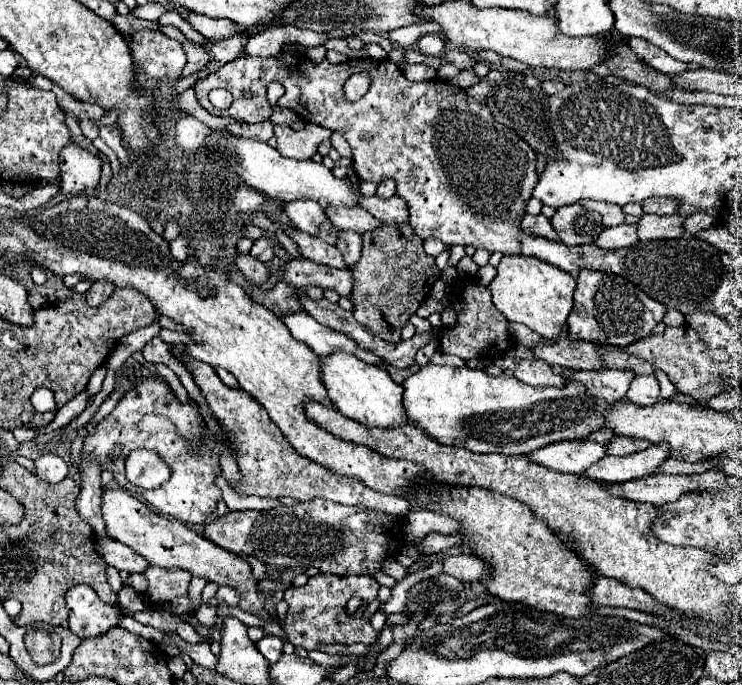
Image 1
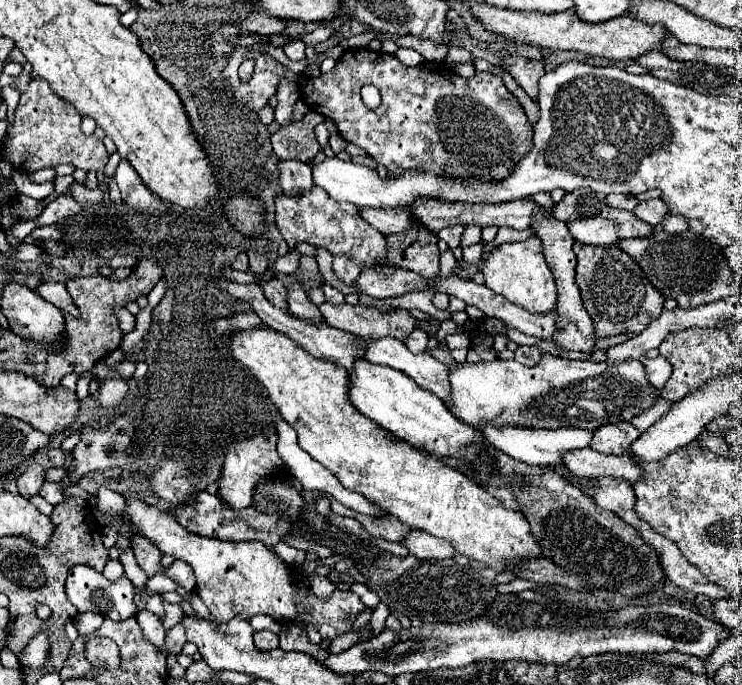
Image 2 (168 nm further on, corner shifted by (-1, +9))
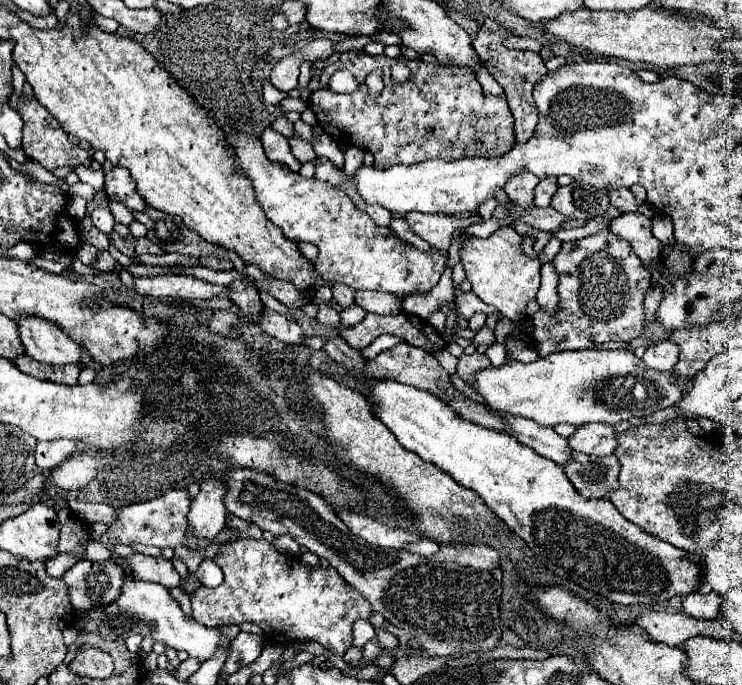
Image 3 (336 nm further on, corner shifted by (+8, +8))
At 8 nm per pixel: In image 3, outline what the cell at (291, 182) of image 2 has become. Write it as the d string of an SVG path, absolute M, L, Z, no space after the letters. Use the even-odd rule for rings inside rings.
M266 128L260 136L262 144L264 144L264 152L272 162L280 162L284 166L288 166L292 172L300 170L300 162L294 158L288 138L284 138L280 132L276 132L274 128Z

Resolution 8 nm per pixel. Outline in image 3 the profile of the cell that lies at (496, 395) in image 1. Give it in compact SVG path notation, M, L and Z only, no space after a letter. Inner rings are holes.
M574 350L574 352L556 352L546 358L540 358L530 364L522 364L516 360L510 360L502 364L500 368L486 368L476 374L474 390L486 398L488 408L502 410L512 416L524 416L530 420L536 420L540 426L554 428L560 422L582 426L588 422L604 422L604 424L618 424L622 420L630 418L642 418L648 416L660 408L674 406L684 396L684 390L688 390L688 382L692 378L682 378L674 374L674 370L668 372L656 372L628 350Z

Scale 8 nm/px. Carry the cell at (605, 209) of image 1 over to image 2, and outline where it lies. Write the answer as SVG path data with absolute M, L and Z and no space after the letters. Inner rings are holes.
M607 207L601 213L605 219L613 219L619 227L619 239L629 239L629 237L645 237L653 233L653 227L649 227L645 221L641 221L639 217L633 217L631 211L623 211L623 209L615 209L615 207Z

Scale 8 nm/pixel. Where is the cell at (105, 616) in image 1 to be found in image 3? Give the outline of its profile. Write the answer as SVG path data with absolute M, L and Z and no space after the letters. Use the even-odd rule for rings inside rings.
M80 560L74 564L62 578L68 584L70 602L76 610L100 608L114 602L122 588L122 570L116 566L116 560L90 562Z

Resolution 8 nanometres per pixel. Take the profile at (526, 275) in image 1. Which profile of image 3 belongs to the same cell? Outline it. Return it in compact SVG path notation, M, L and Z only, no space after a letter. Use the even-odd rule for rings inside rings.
M498 228L488 238L466 238L460 250L460 262L464 266L466 278L472 284L474 294L484 304L494 306L512 322L518 322L526 316L526 304L528 300L536 298L536 292L540 288L542 262L532 260L522 252L522 238L514 228Z

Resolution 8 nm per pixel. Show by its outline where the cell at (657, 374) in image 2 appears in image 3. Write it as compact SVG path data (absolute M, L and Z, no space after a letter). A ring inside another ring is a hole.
M668 340L668 342L658 342L656 346L648 346L642 360L646 362L646 366L654 370L672 370L678 362L678 354L680 348L672 340Z

